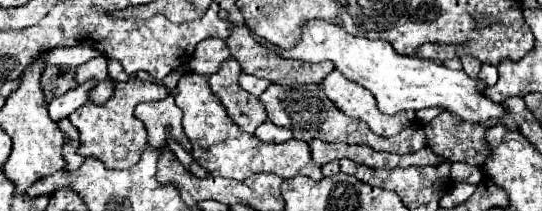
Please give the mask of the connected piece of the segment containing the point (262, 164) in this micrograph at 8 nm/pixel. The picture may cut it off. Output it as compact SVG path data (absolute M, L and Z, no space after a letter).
M199 73L183 75L177 83L175 103L183 111L183 131L193 145L193 159L211 175L231 177L237 181L245 181L249 175L255 173L275 173L283 179L297 175L307 175L315 181L323 179L321 167L313 163L309 145L305 141L289 139L285 143L265 143L255 135L249 135L243 129L239 129L227 117L219 99L209 91L207 77L201 77Z

